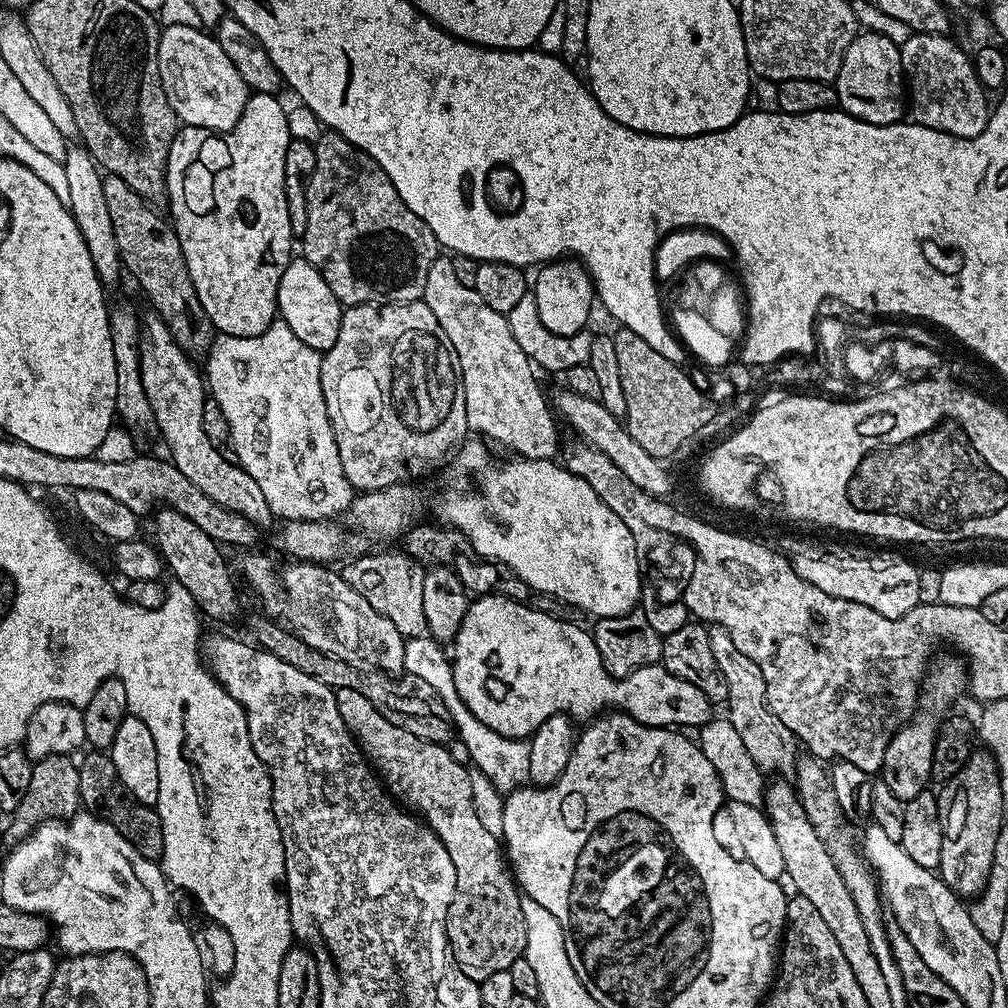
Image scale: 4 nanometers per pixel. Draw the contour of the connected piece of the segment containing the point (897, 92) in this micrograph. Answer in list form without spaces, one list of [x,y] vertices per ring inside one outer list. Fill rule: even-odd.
[[[861,31],[852,39],[842,58],[842,66],[836,75],[834,87],[839,107],[854,118],[871,124],[901,123],[906,116],[906,81],[904,67],[900,61],[900,45],[890,42],[890,38],[877,32]]]

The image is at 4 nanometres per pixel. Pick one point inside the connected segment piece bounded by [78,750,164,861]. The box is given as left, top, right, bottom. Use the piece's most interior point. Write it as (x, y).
(101, 792)

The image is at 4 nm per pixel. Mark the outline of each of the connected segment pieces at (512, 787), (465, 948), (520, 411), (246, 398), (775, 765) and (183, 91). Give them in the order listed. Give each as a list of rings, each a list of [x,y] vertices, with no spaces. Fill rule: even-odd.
[[[429,635],[409,637],[403,648],[403,666],[404,672],[412,677],[418,677],[429,683],[434,690],[437,690],[438,696],[442,698],[446,704],[447,710],[450,712],[451,720],[457,737],[463,742],[467,748],[469,761],[473,761],[473,767],[487,776],[488,780],[497,788],[501,794],[507,794],[517,790],[517,788],[525,785],[528,780],[530,768],[530,742],[527,739],[512,739],[509,736],[498,734],[497,731],[492,730],[484,722],[475,718],[469,708],[462,702],[461,696],[458,694],[457,687],[453,682],[453,670],[451,659],[448,657],[447,651],[443,645],[430,637]]]
[[[335,689],[338,702],[338,714],[346,722],[346,730],[352,733],[359,744],[361,752],[369,764],[378,773],[379,779],[386,785],[387,791],[401,805],[407,806],[413,813],[419,814],[424,823],[432,829],[433,834],[446,846],[450,862],[454,862],[456,871],[456,893],[448,907],[444,932],[448,935],[448,947],[451,959],[461,973],[477,982],[490,978],[490,974],[507,972],[515,960],[521,959],[526,946],[526,922],[522,914],[521,889],[510,871],[506,853],[498,839],[497,833],[482,826],[482,818],[476,813],[476,802],[472,796],[472,777],[469,769],[464,769],[459,759],[448,753],[443,744],[427,744],[424,740],[414,738],[406,730],[386,722],[358,690]]]
[[[444,254],[437,256],[434,266],[430,266],[430,274],[426,274],[426,290],[422,303],[430,306],[430,310],[434,310],[434,318],[438,318],[438,326],[446,330],[446,338],[450,338],[450,346],[454,346],[454,354],[460,363],[460,373],[464,383],[469,429],[477,437],[493,445],[501,444],[502,447],[512,451],[509,453],[525,460],[553,459],[557,455],[556,424],[552,421],[554,412],[550,407],[549,397],[548,400],[544,397],[544,392],[540,389],[535,374],[532,373],[534,371],[532,361],[522,350],[520,341],[514,338],[507,315],[498,310],[490,310],[490,306],[482,302],[475,288],[462,286],[462,281],[454,275],[451,259]]]
[[[279,318],[265,332],[250,338],[217,335],[206,353],[206,388],[211,399],[222,406],[222,414],[226,414],[235,459],[258,482],[273,517],[281,516],[284,522],[326,520],[343,513],[354,499],[352,483],[342,470],[342,458],[338,458],[338,442],[334,442],[334,430],[326,414],[326,398],[322,398],[321,359],[321,353],[301,342]],[[332,492],[340,492],[340,500],[335,500]]]
[[[709,627],[708,637],[710,638],[710,650],[714,650],[718,670],[722,670],[728,687],[726,719],[732,723],[734,730],[738,730],[742,743],[746,745],[746,751],[750,753],[750,758],[754,758],[761,772],[765,774],[791,773],[796,766],[798,741],[796,735],[786,726],[782,726],[780,719],[770,710],[762,670],[758,670],[756,663],[746,658],[746,654],[742,654],[738,646],[734,646],[734,638],[730,638],[726,629]]]
[[[190,26],[164,28],[158,42],[158,74],[166,90],[166,98],[181,125],[228,132],[238,118],[242,118],[250,89],[242,74],[234,70],[234,62],[226,58],[215,35]]]

